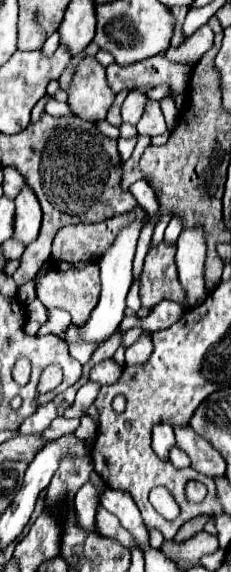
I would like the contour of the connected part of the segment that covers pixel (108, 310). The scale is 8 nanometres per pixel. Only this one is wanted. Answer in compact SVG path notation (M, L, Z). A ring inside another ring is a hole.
M135 219L131 221L127 227L121 229L121 233L117 235L115 243L105 251L105 255L101 257L99 261L99 267L101 267L101 299L99 299L99 305L95 307L95 311L91 313L91 319L87 321L87 325L83 327L75 327L75 325L69 325L67 329L67 339L69 343L83 343L83 341L89 341L89 343L101 343L105 341L107 337L111 337L115 333L115 329L119 327L123 315L125 315L125 297L127 297L127 291L131 287L131 267L133 267L133 257L135 257L135 247L137 247L137 239L139 239L139 233L143 229L143 221L141 219Z

